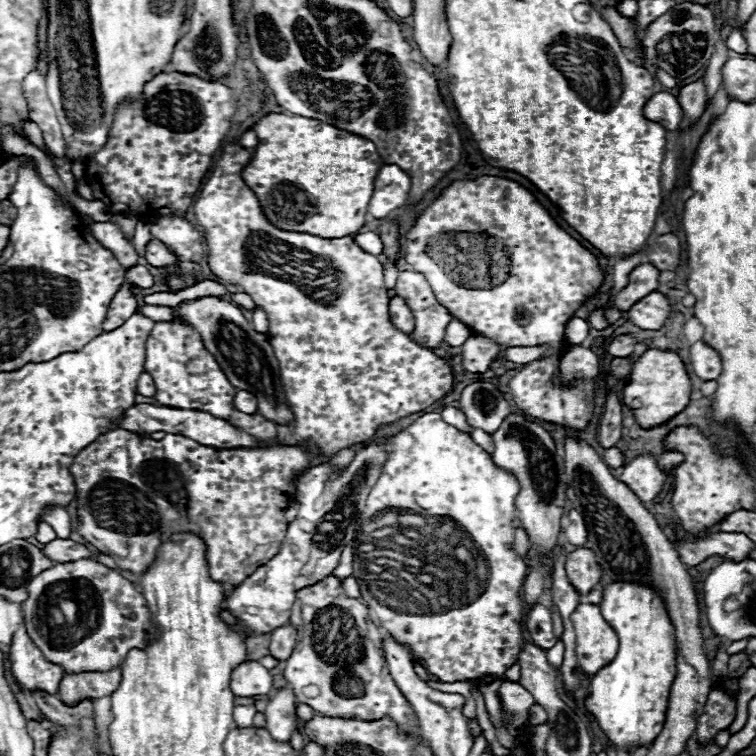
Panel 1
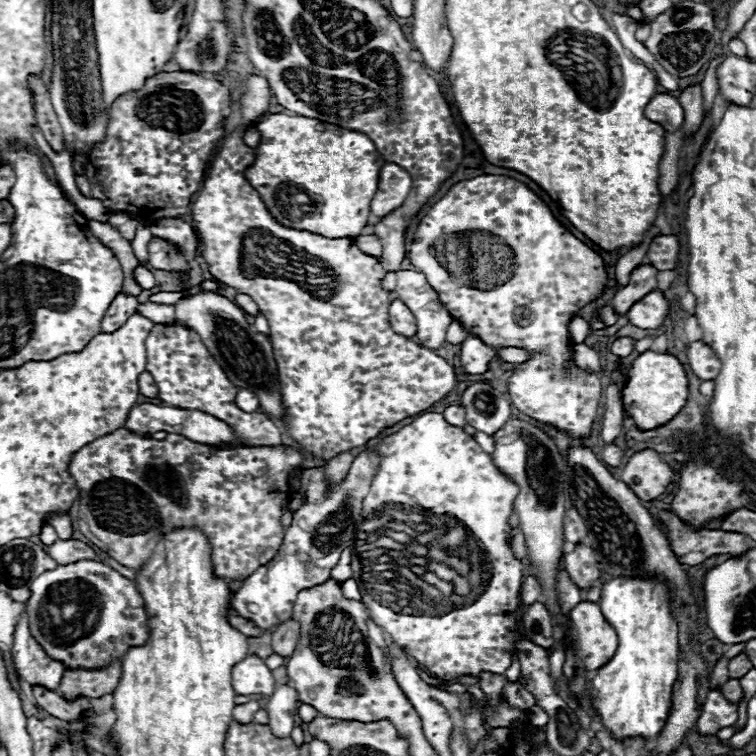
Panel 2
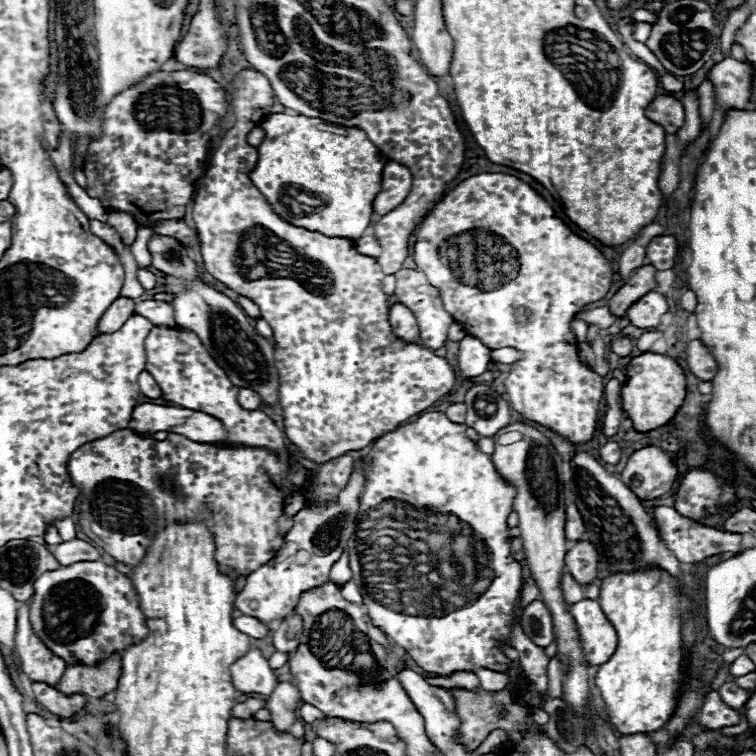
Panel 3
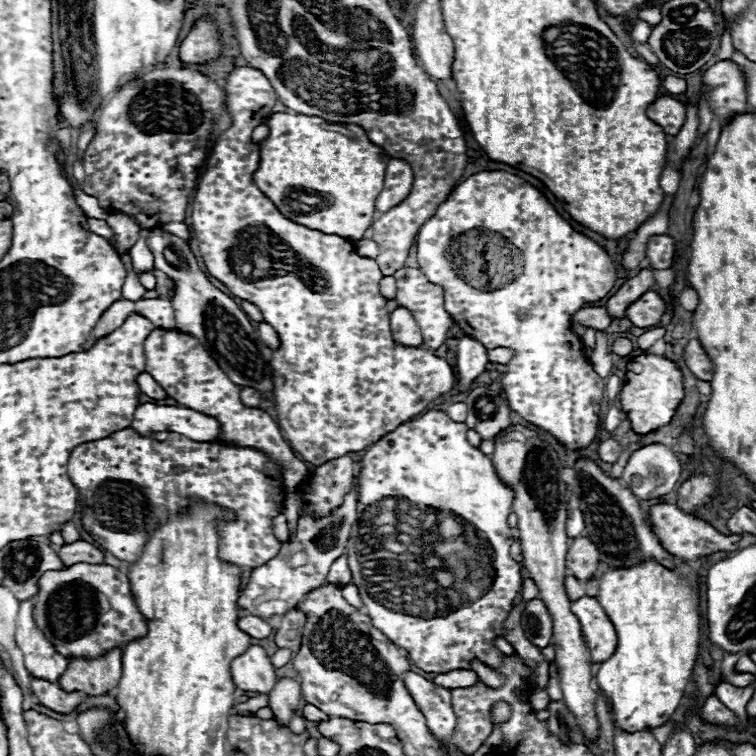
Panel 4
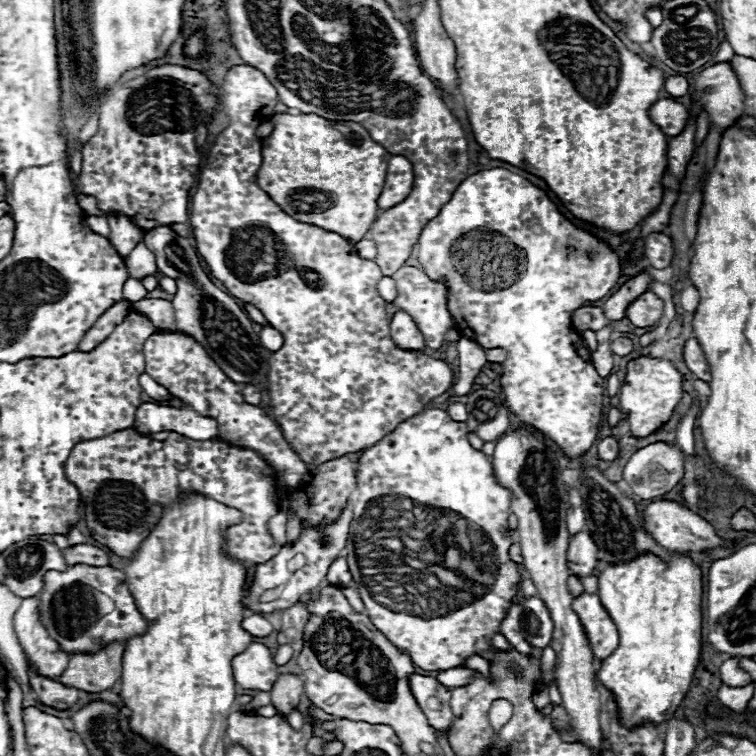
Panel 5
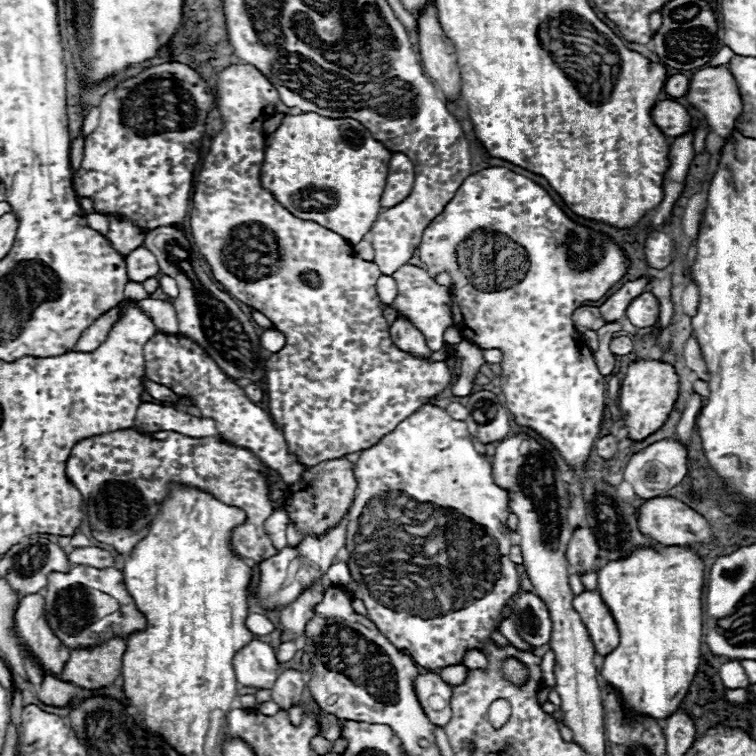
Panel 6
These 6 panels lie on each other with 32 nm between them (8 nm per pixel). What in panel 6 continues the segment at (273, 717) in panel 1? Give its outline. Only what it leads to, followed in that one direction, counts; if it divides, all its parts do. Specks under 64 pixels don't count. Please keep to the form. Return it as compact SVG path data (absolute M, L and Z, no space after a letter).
M284 670L272 686L272 702L276 702L280 710L290 710L292 706L300 704L304 686L306 682L302 680L302 672Z

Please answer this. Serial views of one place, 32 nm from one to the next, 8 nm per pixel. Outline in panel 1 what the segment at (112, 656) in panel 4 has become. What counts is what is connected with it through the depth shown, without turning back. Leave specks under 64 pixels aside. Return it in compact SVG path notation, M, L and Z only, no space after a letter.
M120 668L110 672L82 672L74 676L64 676L58 688L60 700L64 704L78 704L80 700L94 700L110 696L120 684Z

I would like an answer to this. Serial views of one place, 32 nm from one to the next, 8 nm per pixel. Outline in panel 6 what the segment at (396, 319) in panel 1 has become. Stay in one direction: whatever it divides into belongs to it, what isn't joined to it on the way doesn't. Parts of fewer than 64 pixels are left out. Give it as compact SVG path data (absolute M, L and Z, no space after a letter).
M400 316L390 326L390 338L396 348L416 354L416 356L430 356L430 348L426 346L424 336L412 326L412 322L406 316Z

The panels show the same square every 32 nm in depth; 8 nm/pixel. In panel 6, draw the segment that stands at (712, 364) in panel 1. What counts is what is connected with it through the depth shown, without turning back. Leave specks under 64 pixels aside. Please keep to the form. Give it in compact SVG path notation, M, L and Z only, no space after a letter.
M688 338L686 344L684 344L684 360L686 360L686 366L696 372L696 376L704 382L710 380L710 374L708 374L708 366L704 362L704 356L702 356L702 350L700 350L700 344L696 342L696 338Z

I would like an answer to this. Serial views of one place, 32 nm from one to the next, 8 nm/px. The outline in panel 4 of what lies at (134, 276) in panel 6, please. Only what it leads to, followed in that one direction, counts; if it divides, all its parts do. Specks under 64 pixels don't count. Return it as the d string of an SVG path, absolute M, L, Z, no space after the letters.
M142 228L136 244L130 248L130 256L132 256L132 264L134 264L136 272L152 272L154 270L154 256L146 246L148 234L150 234L150 230Z

